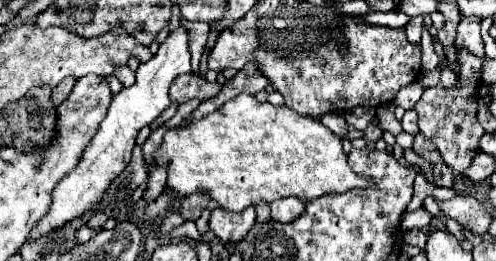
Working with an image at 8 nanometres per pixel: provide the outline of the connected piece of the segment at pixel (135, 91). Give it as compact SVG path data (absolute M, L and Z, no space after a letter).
M178 26L160 44L160 48L154 54L154 58L150 62L138 66L138 70L136 70L136 84L130 86L130 88L122 88L114 96L114 100L112 100L112 104L108 108L108 114L102 120L102 124L100 124L96 136L92 138L90 146L82 154L80 164L74 168L74 172L64 176L64 180L58 184L58 188L54 188L50 212L40 220L40 224L36 224L34 232L30 234L32 238L38 238L38 236L46 234L46 230L58 228L58 226L66 224L68 220L74 220L76 216L82 216L84 212L96 208L98 200L102 198L102 192L110 186L110 182L130 162L132 148L136 144L138 132L146 124L152 124L164 112L164 108L170 106L168 88L170 88L172 80L176 76L180 76L180 74L190 74L192 72L192 64L190 64L192 56L190 56L188 46L190 46L188 30L184 26Z

